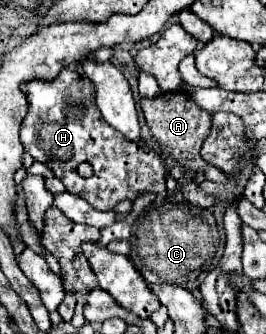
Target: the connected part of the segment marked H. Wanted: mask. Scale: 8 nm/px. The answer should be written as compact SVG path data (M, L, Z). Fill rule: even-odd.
M65 67L55 79L29 81L23 83L21 89L29 103L29 113L21 123L21 143L35 161L45 163L55 173L55 177L65 183L69 193L83 197L97 211L111 211L119 201L123 199L133 201L143 191L155 191L157 195L165 195L165 175L167 175L165 159L157 151L153 151L145 141L129 141L119 131L109 127L109 123L103 121L95 105L95 87L79 69ZM81 163L89 163L93 167L91 177L81 177L77 173L77 167Z

